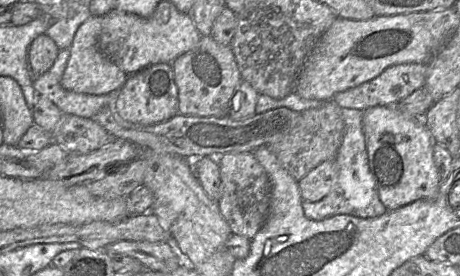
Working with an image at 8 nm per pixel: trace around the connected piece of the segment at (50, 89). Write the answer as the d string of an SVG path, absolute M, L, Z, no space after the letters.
M69 48L60 50L52 67L48 71L40 76L33 76L33 86L39 96L44 96L50 100L56 100L58 98L62 98L62 96L65 96L66 94L75 96L88 95L68 91L61 86L61 79L67 66L69 57Z

